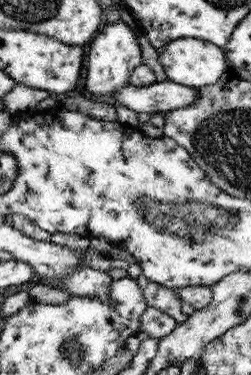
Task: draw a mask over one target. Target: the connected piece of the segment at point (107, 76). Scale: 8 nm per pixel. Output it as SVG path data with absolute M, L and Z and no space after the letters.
M113 17L105 24L105 29L97 34L89 48L89 61L86 61L86 89L91 94L113 95L113 92L129 84L132 73L142 63L141 46L137 42L138 33L134 28Z

